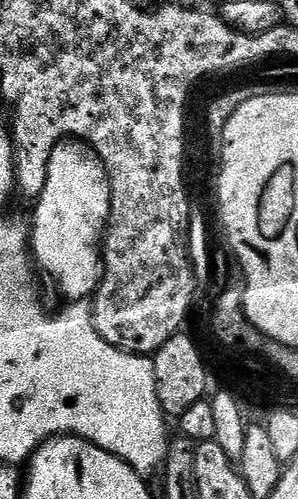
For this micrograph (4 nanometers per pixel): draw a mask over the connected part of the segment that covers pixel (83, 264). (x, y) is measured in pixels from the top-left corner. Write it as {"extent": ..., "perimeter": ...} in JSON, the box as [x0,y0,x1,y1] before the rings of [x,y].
{"extent":[30,140,112,300],"perimeter":[[[65,140],[52,149],[46,188],[35,206],[36,220],[30,233],[35,265],[52,277],[53,284],[68,300],[91,299],[104,276],[102,243],[112,211],[112,193],[108,170],[88,143]]]}

